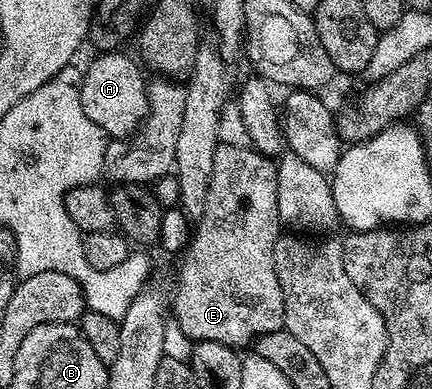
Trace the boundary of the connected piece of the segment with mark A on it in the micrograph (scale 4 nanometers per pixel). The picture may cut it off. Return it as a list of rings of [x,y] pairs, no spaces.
[[[120,50],[98,54],[98,59],[91,60],[81,76],[83,113],[87,113],[87,117],[113,139],[132,135],[149,111],[147,75],[141,72],[142,64],[136,58],[133,60],[131,56],[121,54]]]

